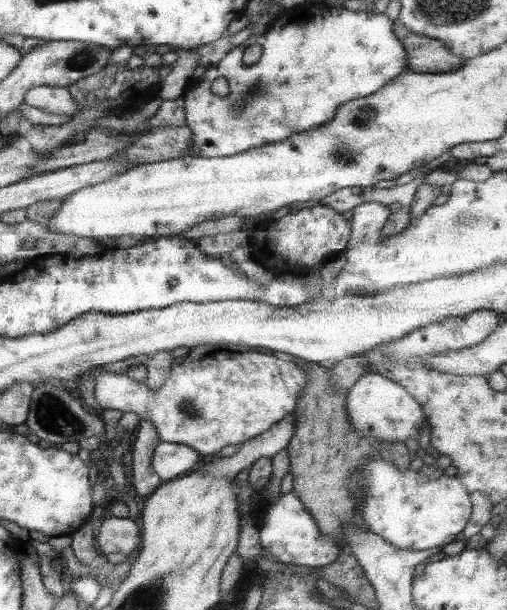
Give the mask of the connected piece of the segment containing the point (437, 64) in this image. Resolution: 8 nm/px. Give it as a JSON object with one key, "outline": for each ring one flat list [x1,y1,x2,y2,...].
{"outline":[[408,31,401,41,408,55,407,70,412,72,439,74,458,70,464,64,462,57,450,53,448,45,438,39]]}

